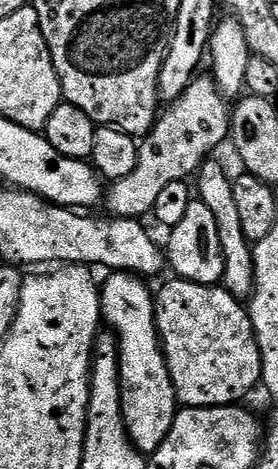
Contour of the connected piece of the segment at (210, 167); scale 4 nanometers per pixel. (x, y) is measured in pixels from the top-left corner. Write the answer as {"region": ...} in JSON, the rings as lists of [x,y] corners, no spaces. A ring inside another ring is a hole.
{"region":[[[208,160],[200,167],[197,175],[198,201],[205,204],[213,212],[217,220],[217,236],[221,236],[221,256],[223,257],[222,287],[240,300],[250,299],[255,290],[255,251],[252,243],[248,242],[245,231],[241,229],[241,220],[237,213],[237,200],[233,200],[233,188],[231,187],[232,175],[223,171],[223,166],[216,160]]]}

